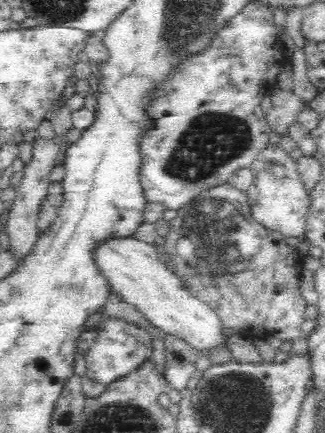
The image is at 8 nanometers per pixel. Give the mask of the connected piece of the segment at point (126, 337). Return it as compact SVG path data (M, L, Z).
M99 307L97 314L101 314L99 322L92 328L94 339L88 346L84 357L86 360L86 375L96 382L109 385L123 380L125 376L130 376L138 370L143 370L147 362L153 361L155 354L155 344L153 338L147 333L145 328L139 328L134 323L129 323L123 318L105 314L105 308Z

